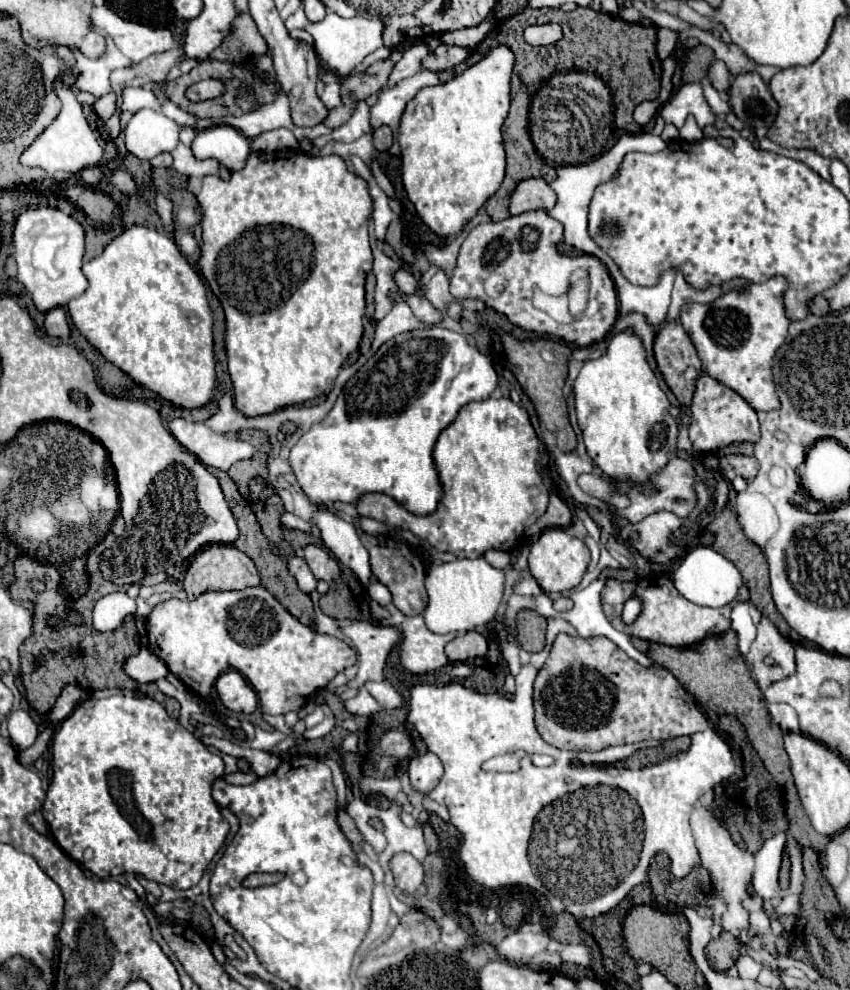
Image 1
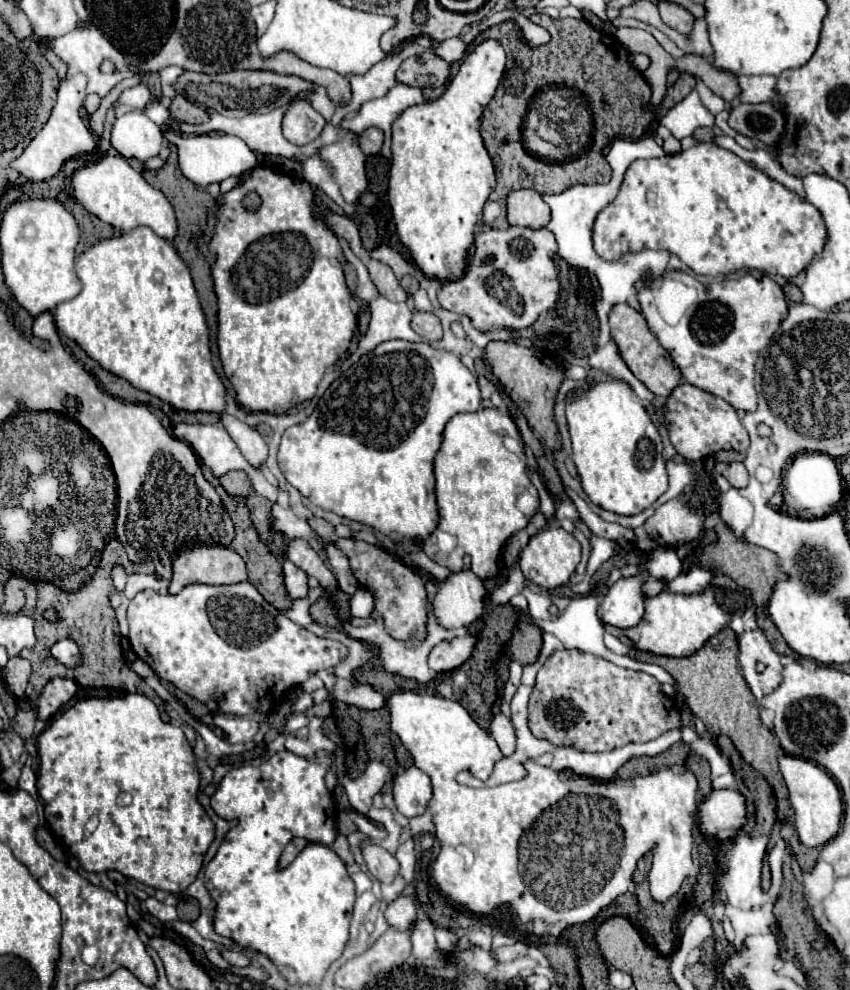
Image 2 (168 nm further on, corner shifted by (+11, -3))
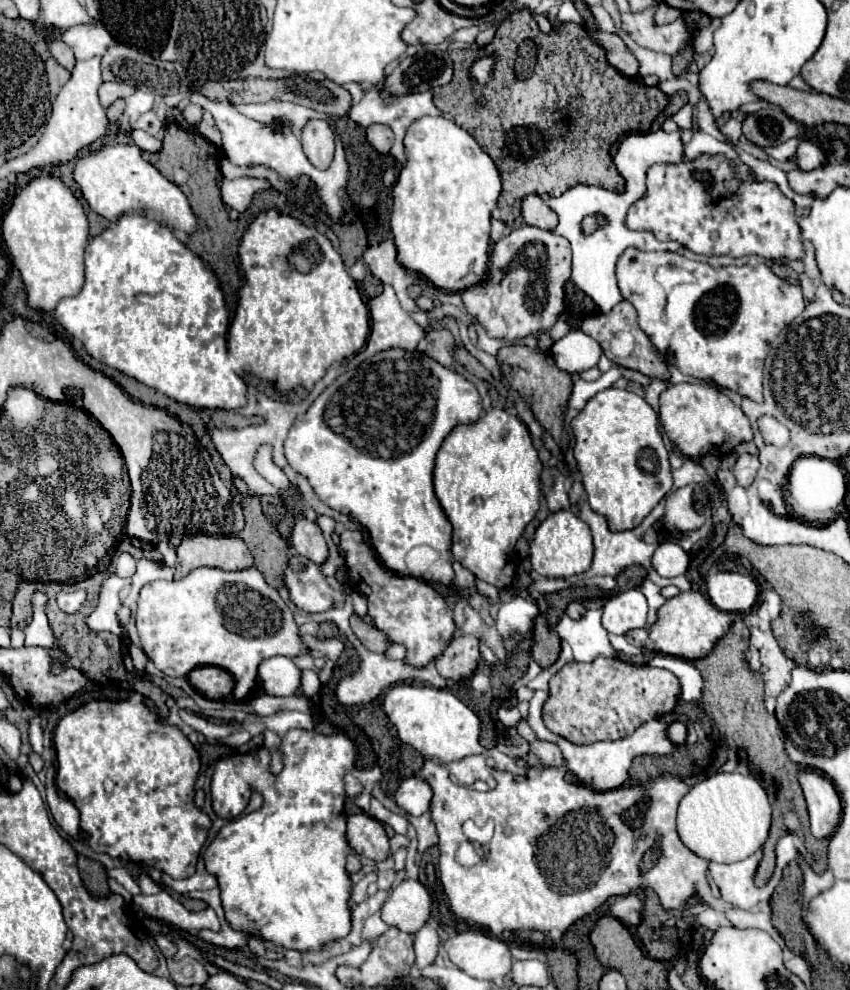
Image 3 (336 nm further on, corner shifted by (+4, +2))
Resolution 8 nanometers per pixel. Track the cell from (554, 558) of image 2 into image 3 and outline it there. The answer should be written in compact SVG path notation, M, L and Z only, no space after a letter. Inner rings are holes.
M557 510L557 512L549 514L539 524L535 538L530 541L529 560L533 570L547 578L569 578L569 576L587 572L587 568L591 566L591 530L589 530L589 526L579 516L575 516L571 510Z

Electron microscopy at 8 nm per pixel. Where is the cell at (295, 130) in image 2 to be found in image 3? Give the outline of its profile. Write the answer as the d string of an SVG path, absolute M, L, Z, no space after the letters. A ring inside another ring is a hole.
M311 120L303 128L303 150L317 170L327 170L335 154L335 134L323 120Z

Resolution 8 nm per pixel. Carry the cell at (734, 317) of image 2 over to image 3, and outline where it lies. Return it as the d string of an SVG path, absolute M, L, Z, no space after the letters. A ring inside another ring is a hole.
M627 248L619 256L615 274L623 298L631 302L639 314L641 330L661 354L673 354L675 366L683 374L715 382L717 386L735 390L755 402L763 402L763 364L769 354L769 346L777 334L805 310L799 284L789 284L773 274L773 270L765 264L759 264L757 268L715 268L705 262L689 260L677 252L641 252L637 248Z

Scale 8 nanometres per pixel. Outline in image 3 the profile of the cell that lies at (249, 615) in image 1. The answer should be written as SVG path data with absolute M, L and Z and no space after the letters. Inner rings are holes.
M255 566L227 572L221 568L197 568L181 580L149 582L141 588L137 606L137 630L145 654L167 676L187 676L197 666L217 666L227 670L233 680L233 700L247 700L257 686L257 666L271 656L297 656L305 654L307 646L299 638L297 624L291 608L281 600Z

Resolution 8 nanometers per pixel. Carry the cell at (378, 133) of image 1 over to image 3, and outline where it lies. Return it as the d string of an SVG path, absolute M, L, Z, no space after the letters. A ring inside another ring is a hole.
M371 124L367 128L367 140L377 152L389 154L389 150L393 146L393 130L385 124Z

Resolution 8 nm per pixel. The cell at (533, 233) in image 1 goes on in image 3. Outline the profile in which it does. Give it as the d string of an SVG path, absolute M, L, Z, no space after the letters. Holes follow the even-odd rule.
M519 226L513 228L513 232L505 238L501 238L493 246L491 254L491 266L487 272L487 278L473 286L467 288L461 298L467 308L467 312L487 330L491 338L501 338L501 340L515 340L515 338L525 338L533 336L537 332L547 332L551 326L559 320L559 316L565 310L565 282L571 276L571 246L563 236L557 236L553 232L535 228L535 226ZM533 276L545 278L545 282L531 282Z

